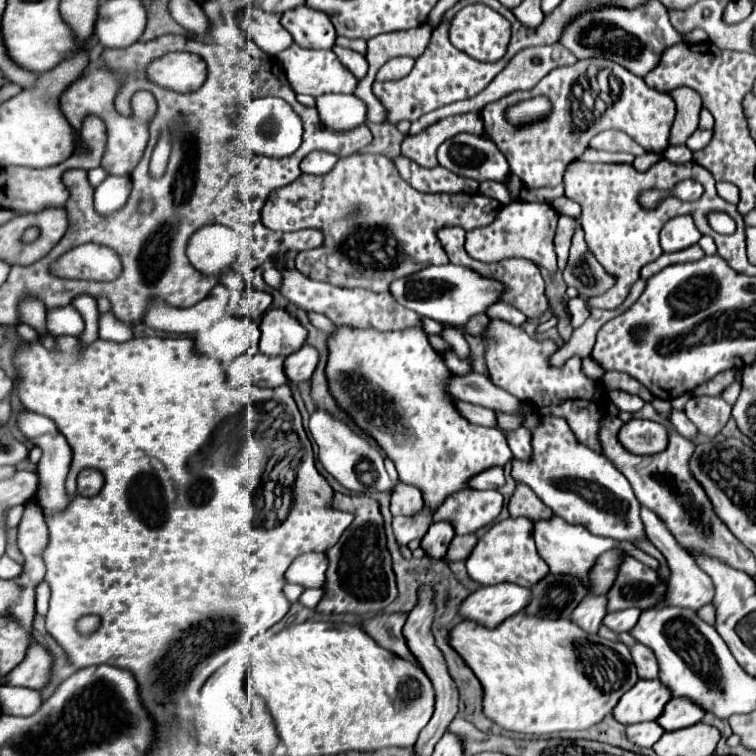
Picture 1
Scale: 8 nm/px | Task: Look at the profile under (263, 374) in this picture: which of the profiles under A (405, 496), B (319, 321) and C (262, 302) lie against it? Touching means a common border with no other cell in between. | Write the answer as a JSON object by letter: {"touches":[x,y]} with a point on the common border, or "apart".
{"A":"apart","B":"apart","C":"apart"}

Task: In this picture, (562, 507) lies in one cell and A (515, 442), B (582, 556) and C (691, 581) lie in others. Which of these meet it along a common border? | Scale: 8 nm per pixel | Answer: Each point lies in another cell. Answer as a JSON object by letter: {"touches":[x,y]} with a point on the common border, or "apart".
{"A":{"touches":[532,450]},"B":{"touches":[587,528]},"C":{"touches":[643,523]}}

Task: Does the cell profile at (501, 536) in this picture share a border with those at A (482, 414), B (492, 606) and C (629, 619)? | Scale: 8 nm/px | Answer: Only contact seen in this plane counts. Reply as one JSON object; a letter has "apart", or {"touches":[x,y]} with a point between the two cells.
{"A":"apart","B":{"touches":[507,581]},"C":"apart"}

